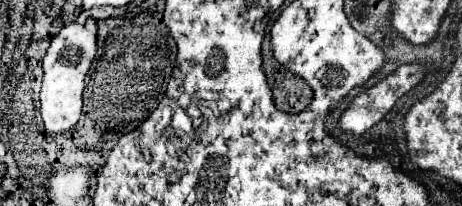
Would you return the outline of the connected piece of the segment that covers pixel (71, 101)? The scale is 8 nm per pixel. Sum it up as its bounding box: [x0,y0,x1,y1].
[40,20,96,134]

